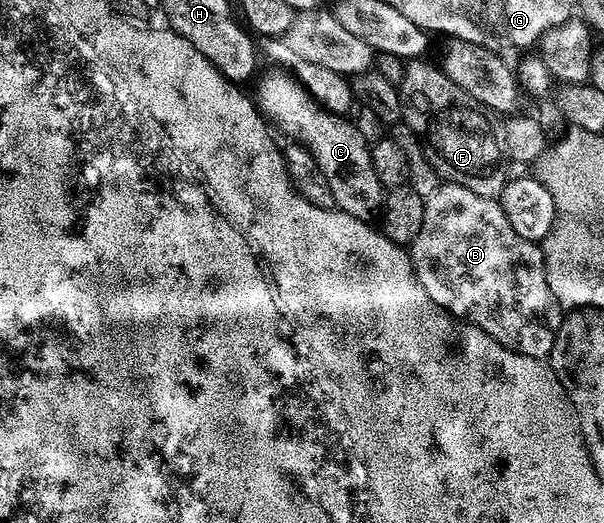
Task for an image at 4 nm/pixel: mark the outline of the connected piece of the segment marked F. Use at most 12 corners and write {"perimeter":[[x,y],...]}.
{"perimeter":[[409,58],[402,122],[444,182],[499,199],[500,139],[439,65]]}

